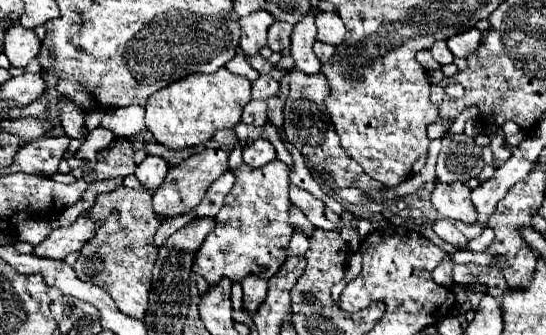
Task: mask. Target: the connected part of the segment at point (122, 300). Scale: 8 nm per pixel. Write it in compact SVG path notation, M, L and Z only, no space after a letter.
M121 185L115 191L101 193L87 217L101 221L95 235L83 245L79 253L79 259L73 267L77 277L105 289L113 297L117 307L129 317L143 319L151 293L151 273L159 255L155 233L163 221L161 217L157 217L151 205L151 193Z

